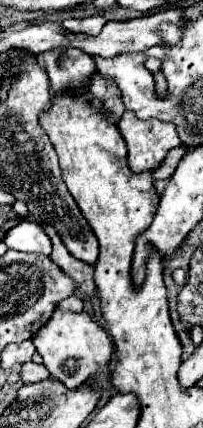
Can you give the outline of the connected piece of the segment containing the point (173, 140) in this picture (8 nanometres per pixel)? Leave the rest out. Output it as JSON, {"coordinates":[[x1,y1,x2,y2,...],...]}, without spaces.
{"coordinates":[[125,111,117,125,127,143,129,167,133,173,155,171,163,163,169,149,181,145,173,123,157,119,141,121,131,111]]}

